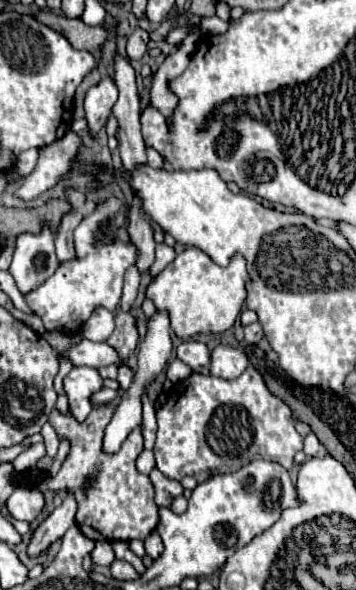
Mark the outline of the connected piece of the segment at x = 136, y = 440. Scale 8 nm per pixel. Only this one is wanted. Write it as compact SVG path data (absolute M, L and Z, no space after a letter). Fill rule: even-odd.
M101 405L93 407L89 417L83 423L77 423L73 415L61 415L59 411L53 411L49 415L49 423L55 427L59 437L67 437L71 441L71 453L67 455L65 463L61 465L59 473L49 479L47 473L41 473L39 483L37 477L23 475L19 477L19 483L25 487L39 487L41 491L53 489L67 489L77 495L79 501L79 511L77 511L77 527L81 533L93 541L131 541L131 539L145 539L159 521L157 505L153 501L155 489L153 483L147 475L141 475L135 469L135 459L143 451L143 435L141 427L133 429L131 435L125 439L121 445L121 451L115 455L107 455L101 449L103 443L103 431L113 417L113 405ZM93 477L93 485L83 491L83 483Z

